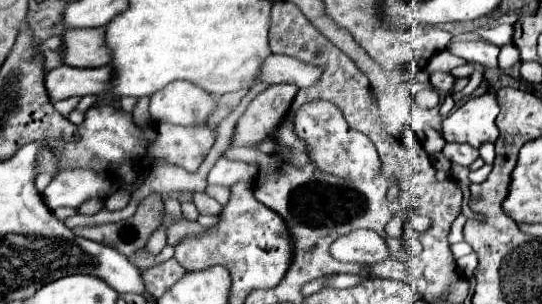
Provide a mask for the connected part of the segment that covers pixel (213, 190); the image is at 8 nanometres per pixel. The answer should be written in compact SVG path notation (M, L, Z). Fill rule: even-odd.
M206 186L206 194L210 198L216 198L216 202L220 202L224 206L228 202L228 198L230 198L230 188L224 188L224 186Z

